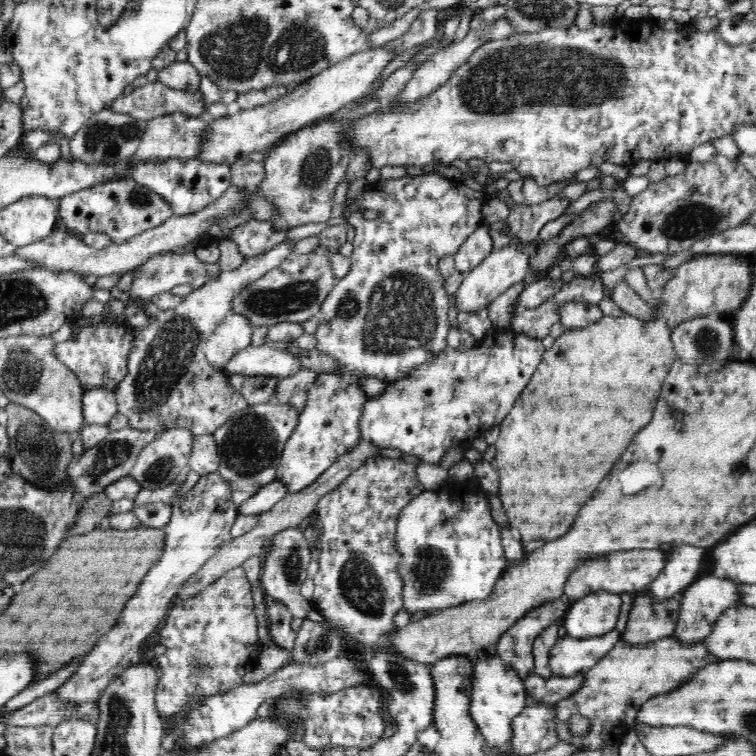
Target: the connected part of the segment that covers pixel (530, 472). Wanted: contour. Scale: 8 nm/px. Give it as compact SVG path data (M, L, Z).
M731 254L694 256L687 263L679 265L674 276L666 282L666 286L655 293L658 299L663 300L664 305L659 309L654 307L654 317L651 320L638 320L628 313L623 312L620 312L620 316L618 317L604 315L598 322L594 322L594 324L590 324L590 326L586 326L586 328L566 330L561 336L556 338L551 349L545 350L540 364L538 364L534 374L532 374L530 378L530 382L526 384L526 388L522 389L520 397L516 400L511 412L504 418L499 426L500 435L494 445L496 447L496 456L495 460L491 463L498 472L499 493L497 496L501 500L511 528L518 530L518 533L520 533L519 538L522 540L522 545L532 540L540 540L546 543L547 541L558 539L560 536L566 534L572 526L573 520L577 517L580 507L584 506L584 504L590 500L592 492L598 488L600 480L612 470L614 462L624 454L624 450L628 448L628 444L632 442L632 438L650 422L652 410L655 408L654 404L657 404L656 400L658 400L658 396L660 396L666 375L672 363L677 359L677 353L675 352L671 339L671 330L677 327L681 322L698 317L730 317L746 300L746 296L748 296L751 290L751 281L752 265Z

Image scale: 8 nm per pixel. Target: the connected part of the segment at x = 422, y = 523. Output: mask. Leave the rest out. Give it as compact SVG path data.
M474 478L464 482L447 481L439 491L425 490L402 508L395 528L395 544L398 555L402 555L398 562L398 573L404 579L402 608L407 612L413 614L423 610L430 614L471 600L487 599L491 595L497 580L508 568L508 562L502 547L499 524L491 515L484 490Z

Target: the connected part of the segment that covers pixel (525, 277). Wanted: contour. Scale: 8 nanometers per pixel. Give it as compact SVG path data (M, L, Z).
M516 245L501 248L499 251L492 252L484 260L464 275L459 289L455 293L456 299L454 306L458 311L480 312L486 309L493 299L498 298L507 288L514 284L527 282L531 276L529 270L529 255Z

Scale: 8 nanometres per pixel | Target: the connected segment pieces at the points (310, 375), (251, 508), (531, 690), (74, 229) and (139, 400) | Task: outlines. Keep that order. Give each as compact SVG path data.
M300 368L292 376L279 379L274 401L294 407L296 413L302 413L307 402L308 389L315 381L317 373L314 370Z
M272 481L261 486L256 494L253 494L247 501L241 502L237 506L239 516L252 516L252 514L262 514L288 494L286 485L280 481Z
M534 672L524 680L525 696L528 704L544 703L554 705L564 698L570 698L585 680L585 673L576 676L560 678L552 675L547 680Z
M120 179L119 181L97 184L96 186L63 196L63 198L60 198L59 214L60 222L64 224L66 230L69 230L75 236L86 234L86 232L101 232L110 237L112 244L122 244L146 230L160 226L162 222L166 222L173 215L173 211L170 204L167 204L166 200L163 200L160 195L150 190L150 188L146 188L133 180Z
M280 241L280 244L262 254L249 256L234 270L219 269L218 276L210 276L206 284L202 284L198 290L192 290L176 308L159 311L152 316L149 325L132 329L134 346L128 356L127 374L114 391L117 411L129 420L128 428L141 432L156 432L157 435L178 428L187 429L194 436L213 435L226 420L247 408L246 400L234 390L228 375L209 363L205 355L205 345L230 312L233 296L278 266L294 250L294 246L296 241Z

